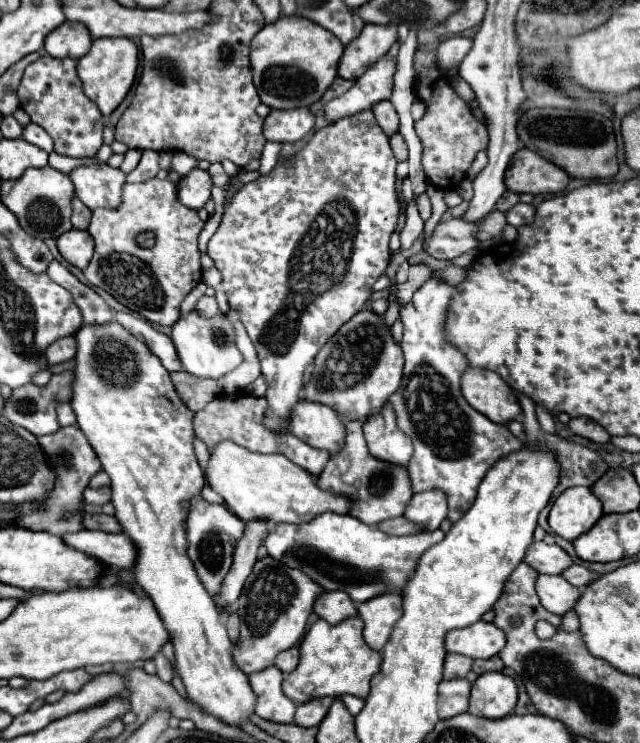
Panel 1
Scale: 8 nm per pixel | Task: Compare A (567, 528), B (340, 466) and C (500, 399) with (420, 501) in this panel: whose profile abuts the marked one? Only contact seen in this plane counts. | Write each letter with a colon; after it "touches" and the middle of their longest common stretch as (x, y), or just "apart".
A: apart
B: touches (408, 504)
C: apart

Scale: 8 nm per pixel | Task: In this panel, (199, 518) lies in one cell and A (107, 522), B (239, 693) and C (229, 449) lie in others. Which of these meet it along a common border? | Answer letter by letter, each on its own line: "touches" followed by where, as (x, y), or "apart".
A: apart
B: touches (186, 549)
C: touches (234, 513)

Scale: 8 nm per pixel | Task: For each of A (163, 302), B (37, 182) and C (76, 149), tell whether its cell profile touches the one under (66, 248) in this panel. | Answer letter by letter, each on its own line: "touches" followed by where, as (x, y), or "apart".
A: touches (93, 248)
B: touches (63, 233)
C: apart

